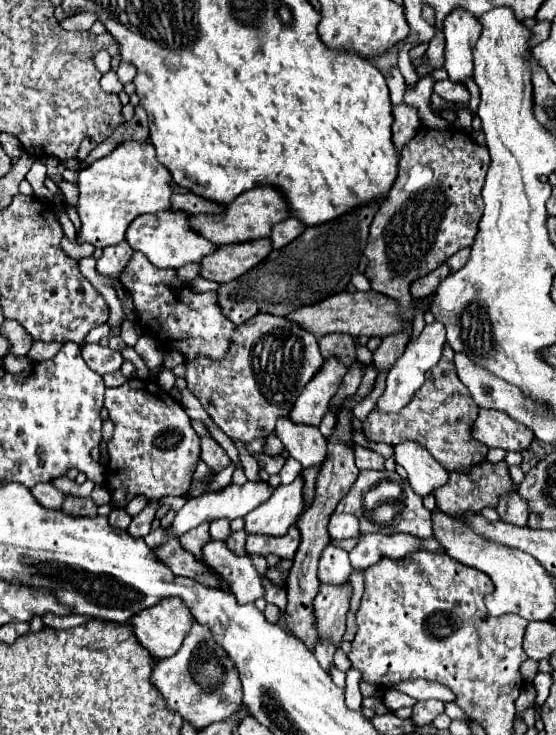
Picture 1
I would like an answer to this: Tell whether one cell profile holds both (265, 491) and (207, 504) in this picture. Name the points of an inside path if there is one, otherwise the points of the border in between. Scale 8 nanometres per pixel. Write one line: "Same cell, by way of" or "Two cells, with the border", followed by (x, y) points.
Same cell, by way of (236, 502)

